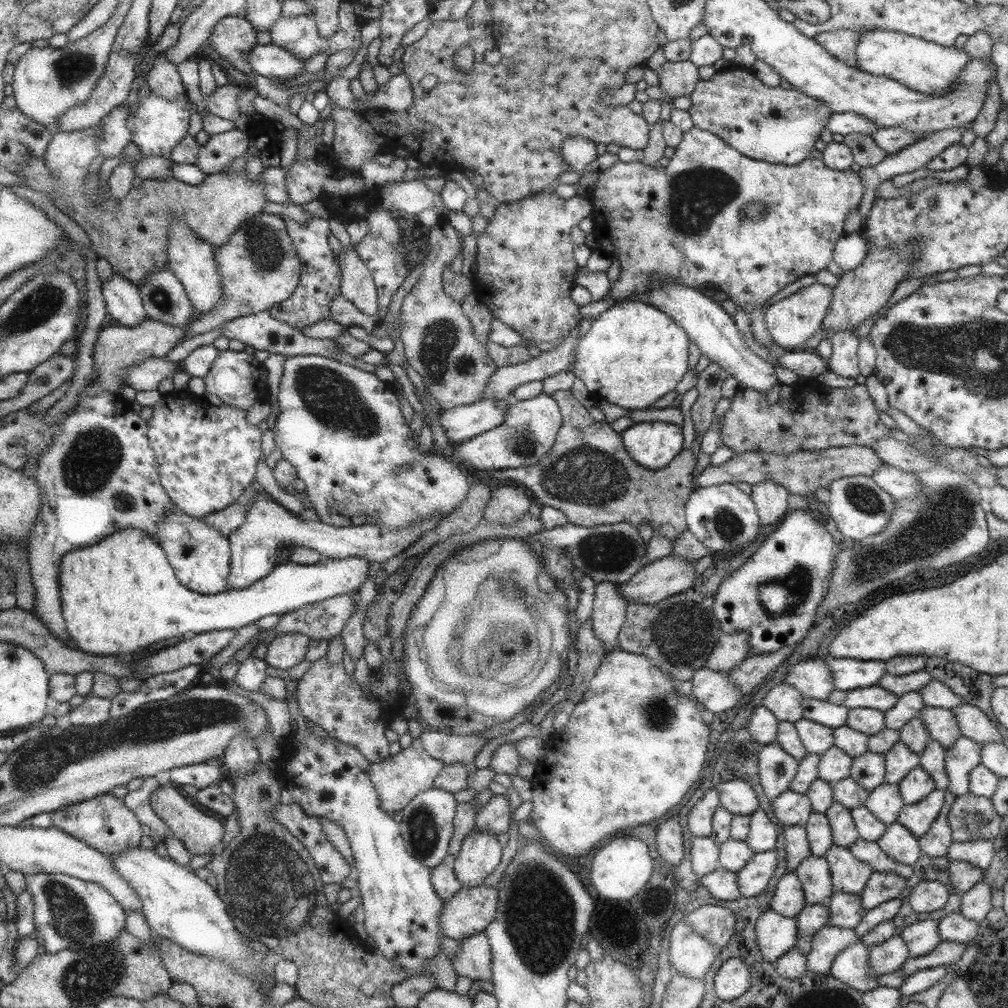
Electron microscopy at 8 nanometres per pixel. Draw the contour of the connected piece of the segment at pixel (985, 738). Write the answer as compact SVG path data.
M959 703L950 711L955 717L961 737L970 738L978 744L983 744L984 742L1002 742L1001 735L995 729L993 721L989 720L975 706L967 703Z

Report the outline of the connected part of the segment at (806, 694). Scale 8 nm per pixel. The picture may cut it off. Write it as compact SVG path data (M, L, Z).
M797 658L793 659L795 666L790 666L783 676L782 682L792 686L803 698L814 698L815 700L826 700L834 689L832 671L828 669L823 658L805 660L797 664Z

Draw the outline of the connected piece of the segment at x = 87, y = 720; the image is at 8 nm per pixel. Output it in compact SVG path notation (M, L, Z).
M89 694L74 703L67 715L69 725L96 727L111 719L111 699Z

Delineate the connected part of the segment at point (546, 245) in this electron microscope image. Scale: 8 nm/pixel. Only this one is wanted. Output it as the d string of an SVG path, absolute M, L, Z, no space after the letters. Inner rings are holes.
M553 190L528 193L512 203L500 203L495 207L483 232L476 236L473 293L492 314L492 319L505 324L523 341L540 343L563 339L573 328L578 327L578 307L569 298L569 280L573 280L577 270L571 256L573 242L569 240L569 230L576 228L577 222L588 216L591 210L591 204L585 197L574 195L563 199Z

